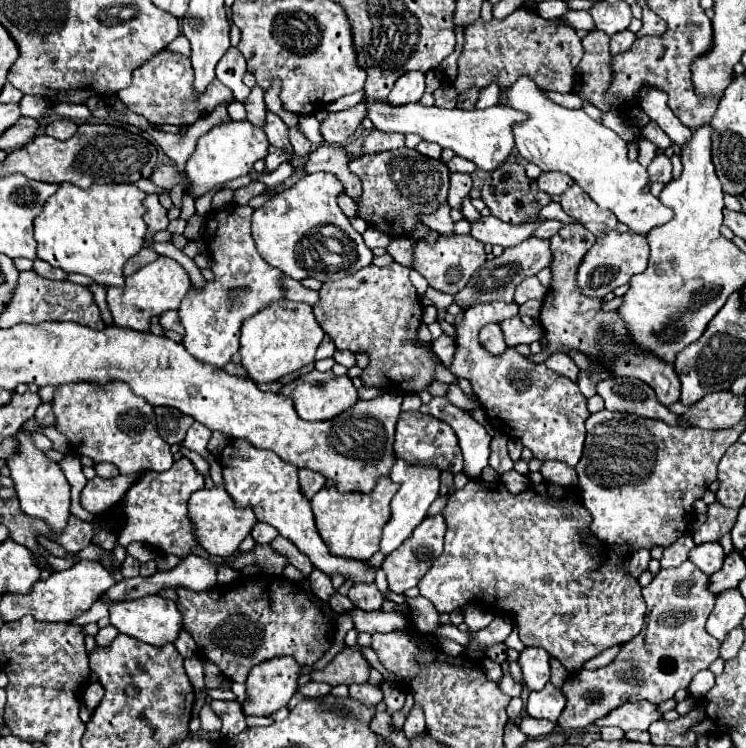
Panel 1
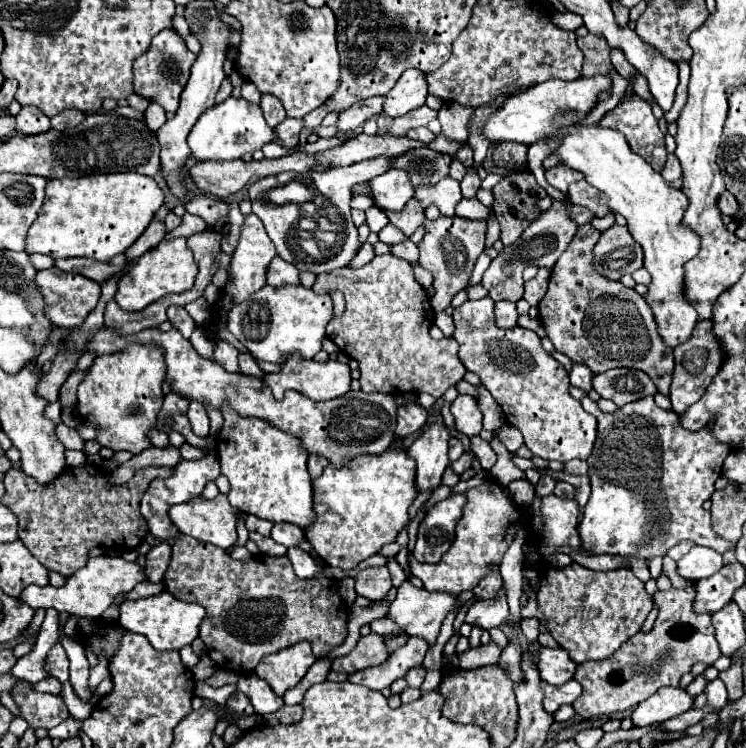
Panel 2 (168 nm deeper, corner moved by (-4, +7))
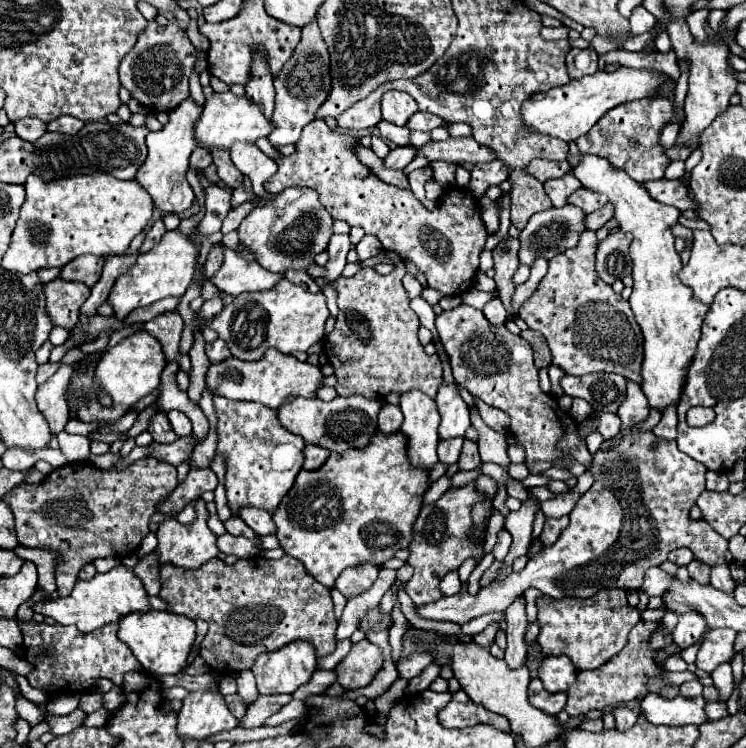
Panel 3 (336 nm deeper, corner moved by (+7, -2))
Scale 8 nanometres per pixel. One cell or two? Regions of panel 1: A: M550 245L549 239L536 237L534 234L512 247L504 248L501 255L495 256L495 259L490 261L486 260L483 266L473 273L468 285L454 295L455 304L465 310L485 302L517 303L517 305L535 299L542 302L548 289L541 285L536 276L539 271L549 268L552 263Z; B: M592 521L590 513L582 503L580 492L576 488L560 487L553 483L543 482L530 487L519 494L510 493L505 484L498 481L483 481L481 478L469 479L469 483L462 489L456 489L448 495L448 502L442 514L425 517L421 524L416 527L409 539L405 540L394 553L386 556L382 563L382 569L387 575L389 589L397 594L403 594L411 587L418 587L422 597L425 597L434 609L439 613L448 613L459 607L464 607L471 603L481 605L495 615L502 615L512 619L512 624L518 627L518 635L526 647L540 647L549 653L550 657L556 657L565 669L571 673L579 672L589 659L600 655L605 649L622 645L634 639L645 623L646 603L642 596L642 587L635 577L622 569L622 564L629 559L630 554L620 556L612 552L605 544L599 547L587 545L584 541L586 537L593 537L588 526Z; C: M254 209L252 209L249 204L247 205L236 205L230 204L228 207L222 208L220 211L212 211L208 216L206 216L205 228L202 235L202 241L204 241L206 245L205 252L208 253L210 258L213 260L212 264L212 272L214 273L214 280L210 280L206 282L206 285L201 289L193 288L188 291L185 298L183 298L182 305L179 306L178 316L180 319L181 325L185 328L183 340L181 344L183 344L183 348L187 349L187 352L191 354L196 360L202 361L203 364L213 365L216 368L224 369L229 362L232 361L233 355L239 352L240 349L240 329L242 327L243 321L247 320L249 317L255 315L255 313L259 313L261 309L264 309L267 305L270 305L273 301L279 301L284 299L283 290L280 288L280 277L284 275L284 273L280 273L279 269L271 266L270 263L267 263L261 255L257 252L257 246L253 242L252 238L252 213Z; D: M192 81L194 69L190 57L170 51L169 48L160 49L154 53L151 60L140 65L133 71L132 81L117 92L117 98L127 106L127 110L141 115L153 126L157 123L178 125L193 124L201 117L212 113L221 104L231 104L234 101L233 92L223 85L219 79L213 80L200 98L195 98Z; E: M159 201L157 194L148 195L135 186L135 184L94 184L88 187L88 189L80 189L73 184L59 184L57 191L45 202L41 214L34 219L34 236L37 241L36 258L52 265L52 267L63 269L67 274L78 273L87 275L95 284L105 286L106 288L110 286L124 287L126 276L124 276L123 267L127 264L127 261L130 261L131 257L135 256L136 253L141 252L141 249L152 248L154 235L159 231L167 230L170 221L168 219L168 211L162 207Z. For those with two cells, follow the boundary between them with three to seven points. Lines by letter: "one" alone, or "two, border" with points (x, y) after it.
A: two, border (535, 276), (527, 276), (515, 288), (513, 294), (514, 302)
B: two, border (442, 514), (446, 524), (442, 551), (422, 575), (417, 586)
C: one
D: one
E: two, border (148, 195), (143, 200), (145, 208), (143, 220), (146, 224), (143, 238), (144, 247)

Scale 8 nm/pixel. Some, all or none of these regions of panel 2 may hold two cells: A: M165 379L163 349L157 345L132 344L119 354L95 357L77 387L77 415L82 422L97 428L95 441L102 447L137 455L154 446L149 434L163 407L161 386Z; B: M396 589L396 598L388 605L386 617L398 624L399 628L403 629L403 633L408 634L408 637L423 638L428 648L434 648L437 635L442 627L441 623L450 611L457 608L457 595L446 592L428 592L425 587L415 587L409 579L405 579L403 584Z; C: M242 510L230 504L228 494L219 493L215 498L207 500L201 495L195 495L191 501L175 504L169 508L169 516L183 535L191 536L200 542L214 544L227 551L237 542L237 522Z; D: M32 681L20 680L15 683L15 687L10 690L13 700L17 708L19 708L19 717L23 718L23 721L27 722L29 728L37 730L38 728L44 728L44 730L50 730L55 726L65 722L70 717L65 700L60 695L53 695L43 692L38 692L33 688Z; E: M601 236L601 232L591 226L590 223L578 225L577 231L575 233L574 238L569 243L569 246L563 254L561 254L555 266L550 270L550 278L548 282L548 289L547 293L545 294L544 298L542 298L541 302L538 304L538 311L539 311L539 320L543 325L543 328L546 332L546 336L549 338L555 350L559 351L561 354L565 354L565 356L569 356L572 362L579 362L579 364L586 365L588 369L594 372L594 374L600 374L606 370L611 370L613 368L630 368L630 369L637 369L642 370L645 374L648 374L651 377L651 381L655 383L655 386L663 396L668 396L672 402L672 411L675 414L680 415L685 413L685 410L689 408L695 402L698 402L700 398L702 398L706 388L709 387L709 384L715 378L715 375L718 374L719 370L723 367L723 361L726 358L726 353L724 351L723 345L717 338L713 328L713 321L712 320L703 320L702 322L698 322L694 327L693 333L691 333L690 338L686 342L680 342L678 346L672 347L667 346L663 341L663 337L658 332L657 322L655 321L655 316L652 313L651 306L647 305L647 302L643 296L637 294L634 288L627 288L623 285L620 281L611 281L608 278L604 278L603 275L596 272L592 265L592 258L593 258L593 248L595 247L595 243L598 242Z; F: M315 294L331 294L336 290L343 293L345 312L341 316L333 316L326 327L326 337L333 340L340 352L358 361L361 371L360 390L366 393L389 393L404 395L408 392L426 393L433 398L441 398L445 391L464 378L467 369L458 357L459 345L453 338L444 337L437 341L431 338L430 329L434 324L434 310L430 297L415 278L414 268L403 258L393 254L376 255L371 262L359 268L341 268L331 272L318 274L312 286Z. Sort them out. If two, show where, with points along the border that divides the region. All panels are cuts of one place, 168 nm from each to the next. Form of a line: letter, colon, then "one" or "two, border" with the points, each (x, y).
A: one
B: one
C: one
D: one
E: two, border (674, 347), (674, 368), (668, 396)
F: one

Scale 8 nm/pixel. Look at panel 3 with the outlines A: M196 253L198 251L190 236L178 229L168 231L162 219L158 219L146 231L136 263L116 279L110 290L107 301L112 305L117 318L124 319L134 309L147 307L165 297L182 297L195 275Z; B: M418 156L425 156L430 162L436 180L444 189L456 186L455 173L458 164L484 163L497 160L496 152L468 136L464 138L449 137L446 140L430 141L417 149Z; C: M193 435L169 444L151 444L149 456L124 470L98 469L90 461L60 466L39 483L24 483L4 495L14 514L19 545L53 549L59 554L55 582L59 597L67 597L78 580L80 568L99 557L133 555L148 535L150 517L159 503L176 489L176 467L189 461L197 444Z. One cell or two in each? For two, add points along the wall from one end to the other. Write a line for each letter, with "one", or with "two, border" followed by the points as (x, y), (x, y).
A: two, border (167, 230), (146, 252), (138, 254)
B: two, border (430, 162), (442, 159), (457, 164)
C: two, border (148, 456), (154, 456), (171, 463), (175, 467)

